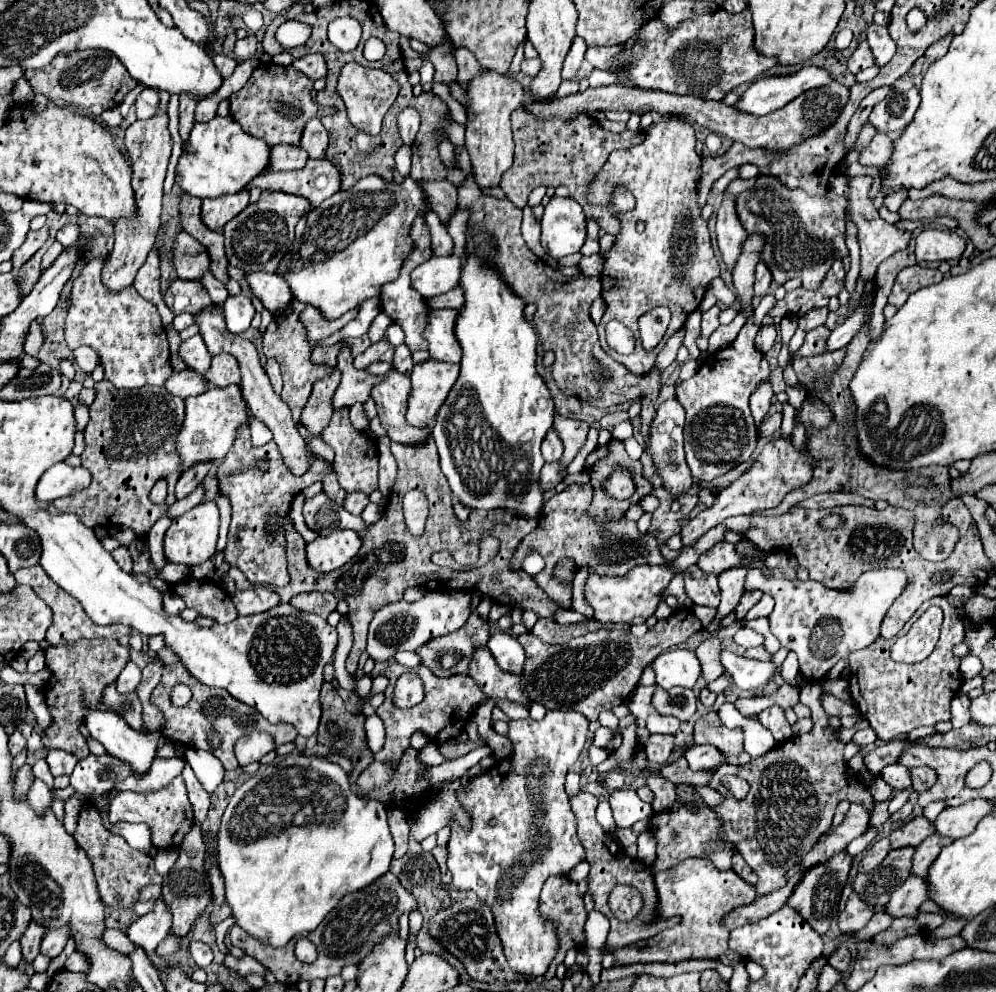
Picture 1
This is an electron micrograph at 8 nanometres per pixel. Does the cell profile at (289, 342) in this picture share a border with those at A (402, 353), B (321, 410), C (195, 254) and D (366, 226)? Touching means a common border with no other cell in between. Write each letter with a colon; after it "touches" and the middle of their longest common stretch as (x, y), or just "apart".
A: apart
B: touches (310, 394)
C: apart
D: touches (299, 301)

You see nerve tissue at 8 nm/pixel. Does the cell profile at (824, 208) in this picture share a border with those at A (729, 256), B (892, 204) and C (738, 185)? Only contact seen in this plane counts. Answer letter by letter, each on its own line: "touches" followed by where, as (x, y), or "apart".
A: touches (738, 216)
B: apart
C: touches (748, 188)

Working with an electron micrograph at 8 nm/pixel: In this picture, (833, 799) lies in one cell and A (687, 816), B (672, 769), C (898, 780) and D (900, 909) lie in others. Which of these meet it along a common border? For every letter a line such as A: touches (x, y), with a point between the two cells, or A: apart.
A: touches (718, 822)
B: touches (710, 778)
C: apart
D: apart

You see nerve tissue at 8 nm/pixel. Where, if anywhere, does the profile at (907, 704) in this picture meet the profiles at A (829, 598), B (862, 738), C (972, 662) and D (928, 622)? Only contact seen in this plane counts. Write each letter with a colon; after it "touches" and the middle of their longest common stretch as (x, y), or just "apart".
A: touches (862, 648)
B: touches (874, 731)
C: touches (959, 670)
D: touches (912, 662)

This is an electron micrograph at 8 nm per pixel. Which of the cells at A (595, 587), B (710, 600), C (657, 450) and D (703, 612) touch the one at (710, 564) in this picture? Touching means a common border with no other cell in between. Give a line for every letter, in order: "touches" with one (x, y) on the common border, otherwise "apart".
A: apart
B: touches (704, 571)
C: apart
D: apart

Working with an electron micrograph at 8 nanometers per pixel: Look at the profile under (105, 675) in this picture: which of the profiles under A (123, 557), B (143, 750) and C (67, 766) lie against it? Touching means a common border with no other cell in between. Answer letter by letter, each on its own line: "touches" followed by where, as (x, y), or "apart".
A: apart
B: touches (93, 710)
C: touches (66, 752)

